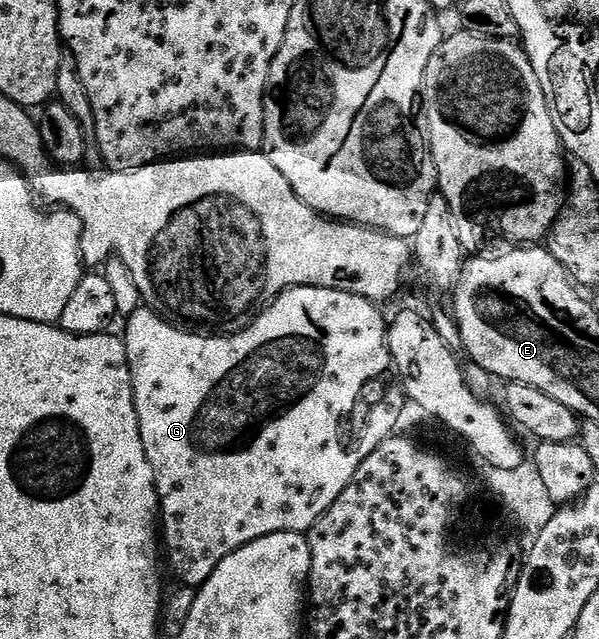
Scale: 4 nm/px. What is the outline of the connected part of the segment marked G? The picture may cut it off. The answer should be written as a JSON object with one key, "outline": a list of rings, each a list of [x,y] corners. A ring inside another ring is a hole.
{"outline":[[[289,288],[286,292],[279,294],[279,296],[276,297],[276,299],[273,300],[272,303],[244,329],[244,331],[238,332],[234,336],[205,336],[202,334],[193,336],[193,334],[190,333],[193,331],[183,330],[181,327],[171,324],[170,321],[162,319],[161,316],[157,316],[145,306],[135,310],[135,312],[133,312],[133,314],[125,321],[126,332],[124,331],[124,343],[126,346],[126,357],[128,358],[128,366],[130,367],[130,373],[132,374],[134,405],[136,406],[136,414],[138,415],[138,421],[140,422],[140,438],[144,442],[144,450],[146,451],[145,463],[149,464],[150,469],[154,472],[154,485],[158,491],[158,502],[160,505],[160,536],[164,541],[164,556],[165,559],[166,556],[170,559],[170,568],[174,571],[175,578],[183,580],[191,590],[201,588],[202,583],[212,574],[212,570],[216,570],[216,566],[220,566],[220,562],[224,562],[224,558],[228,558],[228,554],[240,550],[248,542],[259,540],[268,534],[280,534],[281,532],[309,533],[311,526],[334,505],[336,498],[340,498],[340,494],[344,494],[346,487],[354,480],[354,475],[356,474],[360,460],[357,455],[354,457],[352,454],[354,452],[350,450],[358,450],[359,448],[362,448],[361,450],[369,450],[377,448],[381,441],[387,439],[387,437],[395,431],[394,423],[398,420],[398,407],[400,407],[401,404],[404,404],[404,393],[401,387],[396,383],[396,376],[392,371],[392,361],[390,359],[390,349],[388,347],[388,320],[385,320],[385,318],[382,317],[382,312],[378,308],[381,307],[379,307],[379,305],[373,300],[365,300],[356,294],[348,294],[347,292],[341,292],[340,290],[332,290],[331,288]],[[374,374],[376,374],[378,380],[384,382],[386,402],[382,402],[382,404],[372,412],[372,416],[368,418],[368,422],[362,424],[362,434],[356,434],[354,438],[346,438],[345,448],[339,441],[338,415],[349,409],[350,405],[354,403],[354,398],[357,396],[358,389],[361,388],[362,382],[370,379],[370,376],[374,376]]]}

